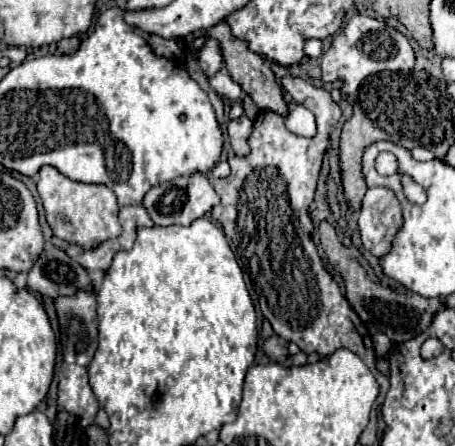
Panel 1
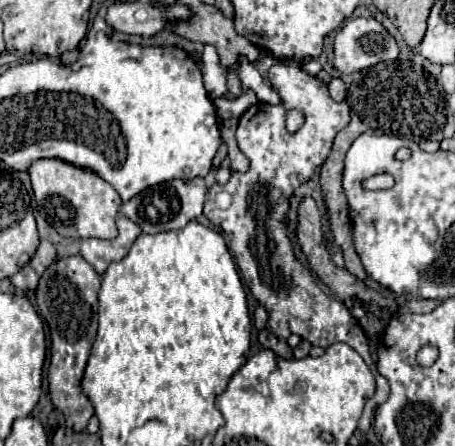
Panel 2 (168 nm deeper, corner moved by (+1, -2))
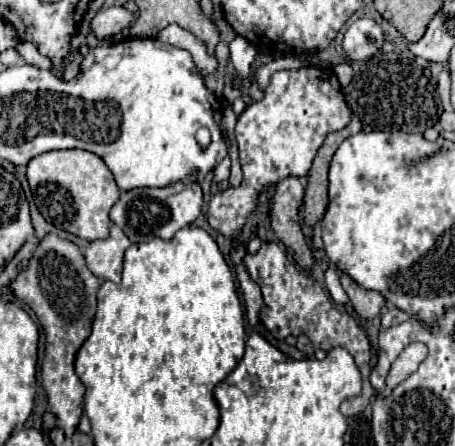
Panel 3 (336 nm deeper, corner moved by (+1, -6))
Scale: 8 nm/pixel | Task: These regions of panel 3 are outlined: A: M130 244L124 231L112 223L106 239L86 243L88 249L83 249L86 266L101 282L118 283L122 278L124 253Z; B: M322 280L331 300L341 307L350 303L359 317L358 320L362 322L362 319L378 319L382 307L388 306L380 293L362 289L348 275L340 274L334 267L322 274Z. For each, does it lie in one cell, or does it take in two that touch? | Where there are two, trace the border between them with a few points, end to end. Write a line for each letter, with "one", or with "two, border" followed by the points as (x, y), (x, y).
A: one
B: two, border (340, 274), (339, 282), (349, 302)

